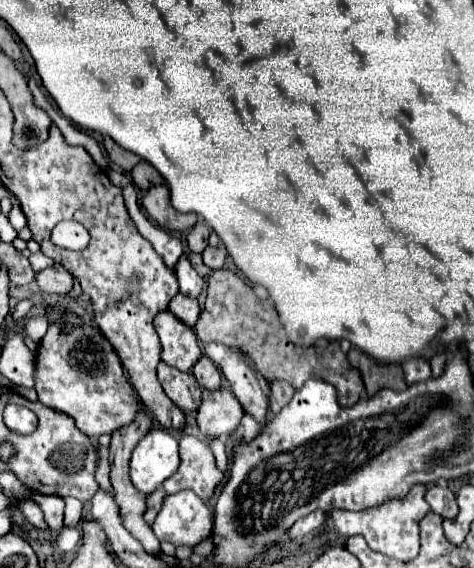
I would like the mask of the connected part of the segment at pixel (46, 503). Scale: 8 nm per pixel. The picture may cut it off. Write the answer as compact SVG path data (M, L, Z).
M28 494L28 500L34 500L44 512L46 512L46 524L52 532L62 528L62 518L64 518L64 500L58 496L42 496L42 494Z

